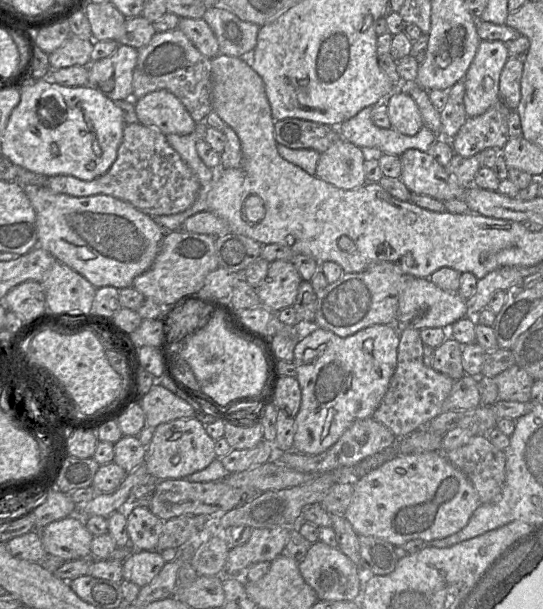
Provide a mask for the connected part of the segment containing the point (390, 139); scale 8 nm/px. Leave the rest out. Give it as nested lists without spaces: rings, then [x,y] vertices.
[[[373,106],[359,111],[354,117],[338,126],[340,136],[369,154],[391,154],[401,156],[409,149],[430,152],[438,136],[424,126],[414,136],[399,133],[392,127],[376,126],[371,118]]]

